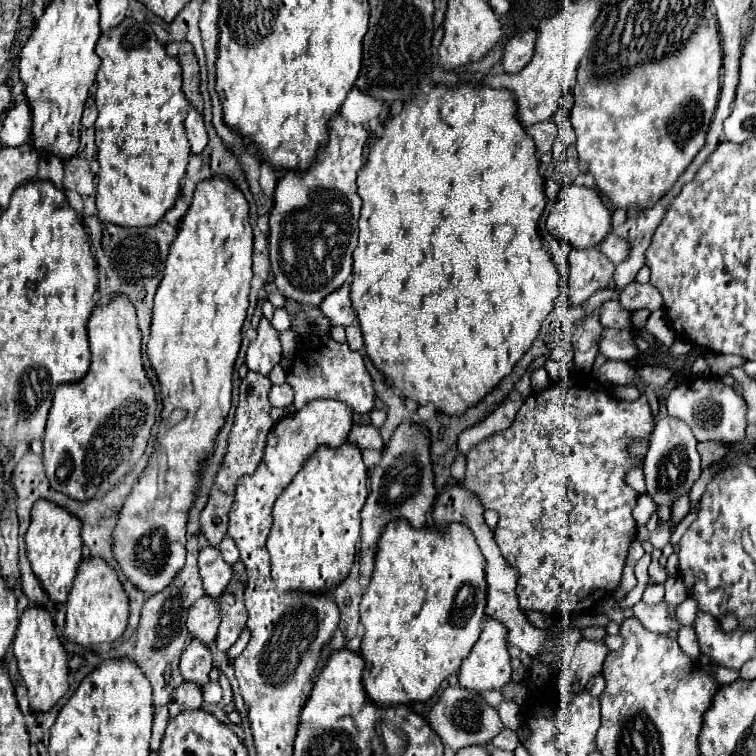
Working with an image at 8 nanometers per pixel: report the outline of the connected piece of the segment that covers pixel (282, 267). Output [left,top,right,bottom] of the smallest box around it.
[270,116,368,306]

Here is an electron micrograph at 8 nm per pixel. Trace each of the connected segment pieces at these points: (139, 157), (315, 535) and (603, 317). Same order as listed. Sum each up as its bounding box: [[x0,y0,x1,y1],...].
[[96,18,190,226],[268,444,368,594],[600,298,632,330]]

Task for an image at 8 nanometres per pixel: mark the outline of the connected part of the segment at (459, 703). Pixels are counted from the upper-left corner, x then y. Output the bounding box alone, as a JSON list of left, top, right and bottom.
[428,686,504,752]

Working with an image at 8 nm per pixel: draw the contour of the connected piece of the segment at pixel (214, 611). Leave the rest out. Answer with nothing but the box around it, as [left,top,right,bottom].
[186,596,220,644]

